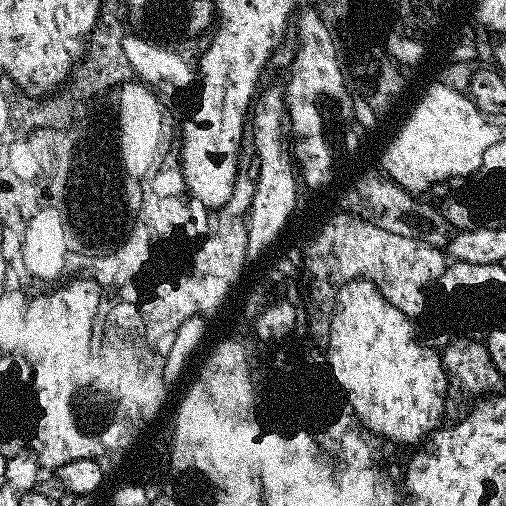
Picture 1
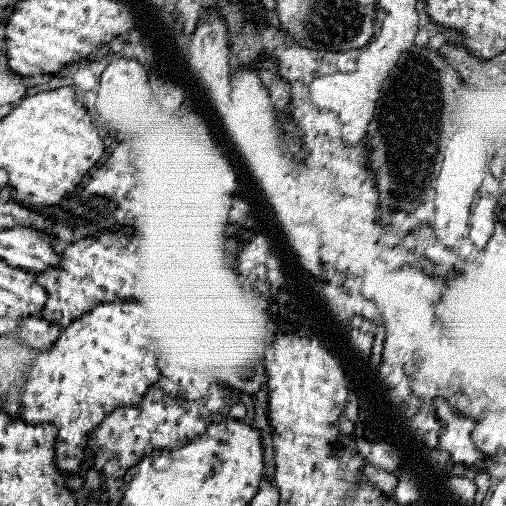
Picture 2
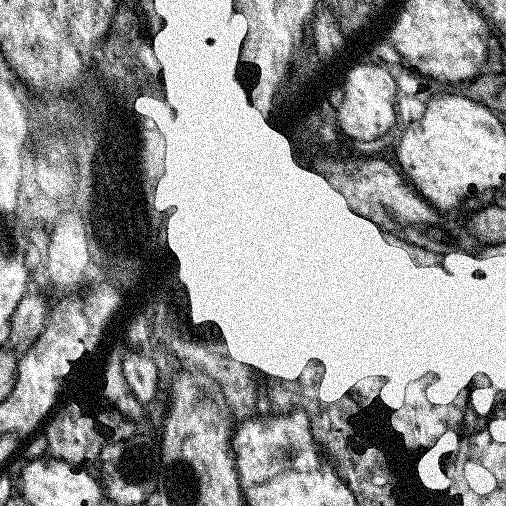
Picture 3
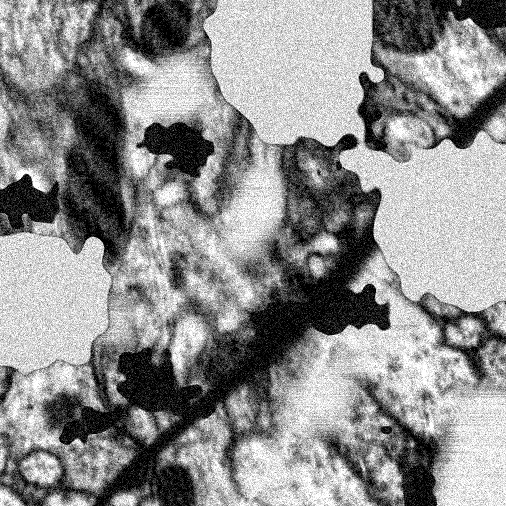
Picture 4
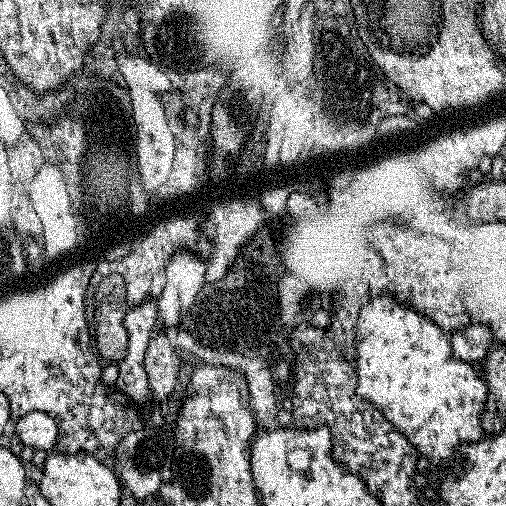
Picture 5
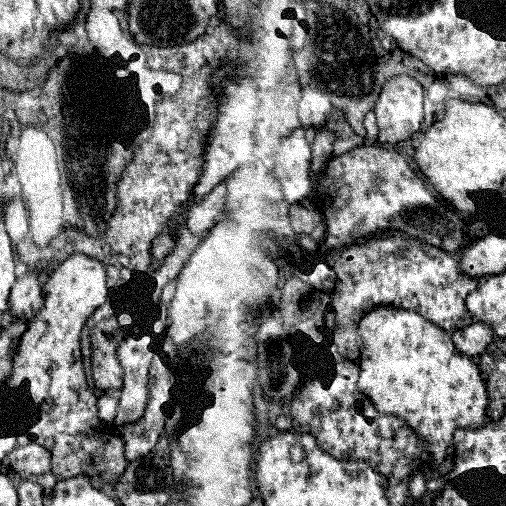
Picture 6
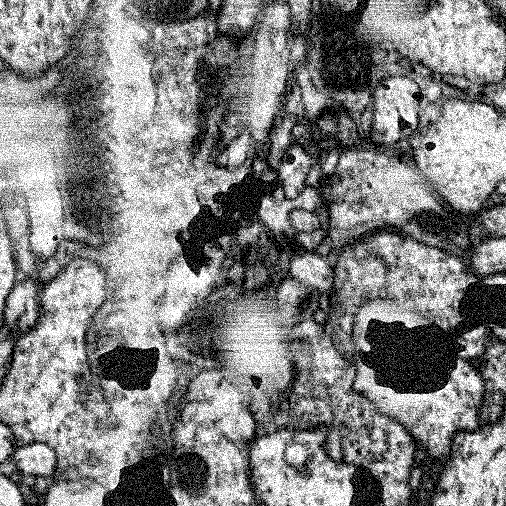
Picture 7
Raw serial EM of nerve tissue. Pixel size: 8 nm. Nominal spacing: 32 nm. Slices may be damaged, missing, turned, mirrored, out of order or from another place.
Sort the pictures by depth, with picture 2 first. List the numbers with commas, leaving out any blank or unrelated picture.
2, 6, 7, 5, 4, 3, 1

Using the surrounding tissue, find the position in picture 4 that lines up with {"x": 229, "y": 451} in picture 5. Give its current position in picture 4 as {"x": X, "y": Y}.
{"x": 208, "y": 461}

